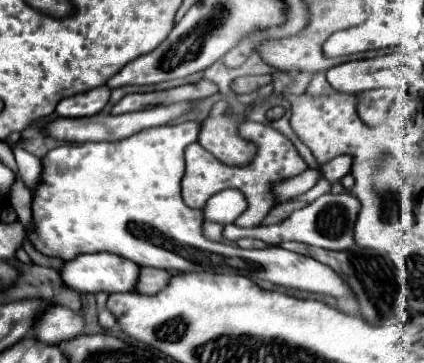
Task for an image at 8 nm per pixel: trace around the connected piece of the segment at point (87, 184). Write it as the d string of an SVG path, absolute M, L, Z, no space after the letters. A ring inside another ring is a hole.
M186 121L186 123L178 123L178 125L164 125L164 127L154 127L154 129L146 129L146 131L140 131L124 141L118 141L118 143L108 143L108 141L102 141L102 143L84 143L84 145L78 145L78 143L70 143L70 145L62 145L62 147L56 147L52 151L48 151L44 157L42 157L42 177L34 189L34 195L32 195L32 225L34 229L28 231L26 229L26 237L30 239L30 243L44 255L48 257L58 257L58 259L74 259L78 253L98 253L98 251L104 251L100 247L118 247L116 251L112 249L112 253L116 255L122 255L142 267L158 267L158 269L176 269L176 271L182 271L182 273L190 273L190 271L206 271L206 273L236 273L236 275L246 275L246 277L256 277L256 279L266 279L270 283L276 283L276 285L282 285L282 287L292 287L292 289L304 289L304 291L312 291L312 293L324 293L324 295L332 295L332 297L354 297L350 287L330 269L330 267L324 267L322 263L318 263L316 259L308 259L304 255L298 255L298 253L292 253L292 251L286 251L282 247L266 247L262 251L248 251L248 249L240 249L238 245L228 245L228 243L220 243L220 241L210 241L204 237L202 233L202 223L204 223L204 215L202 211L196 211L196 209L188 209L188 205L182 201L181 196L181 180L184 175L184 149L194 143L198 139L198 133L200 133L200 123L194 123L194 121Z

